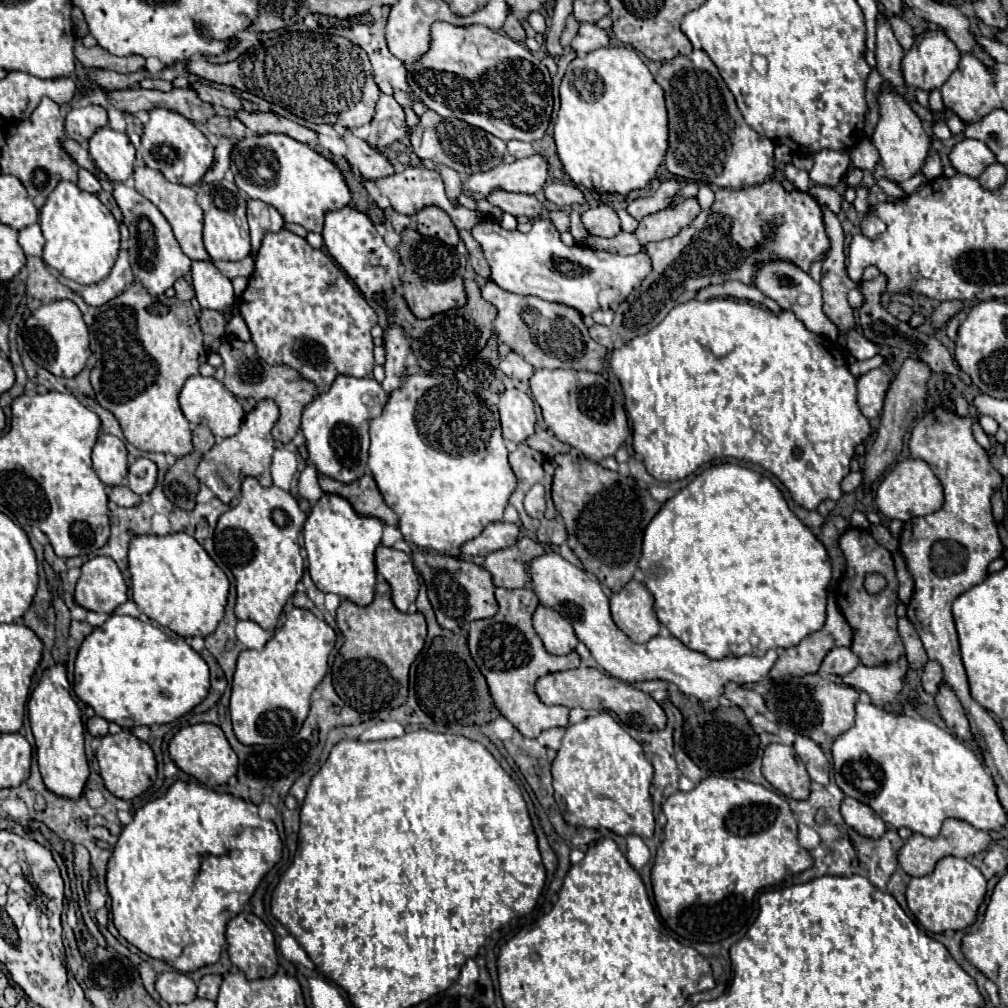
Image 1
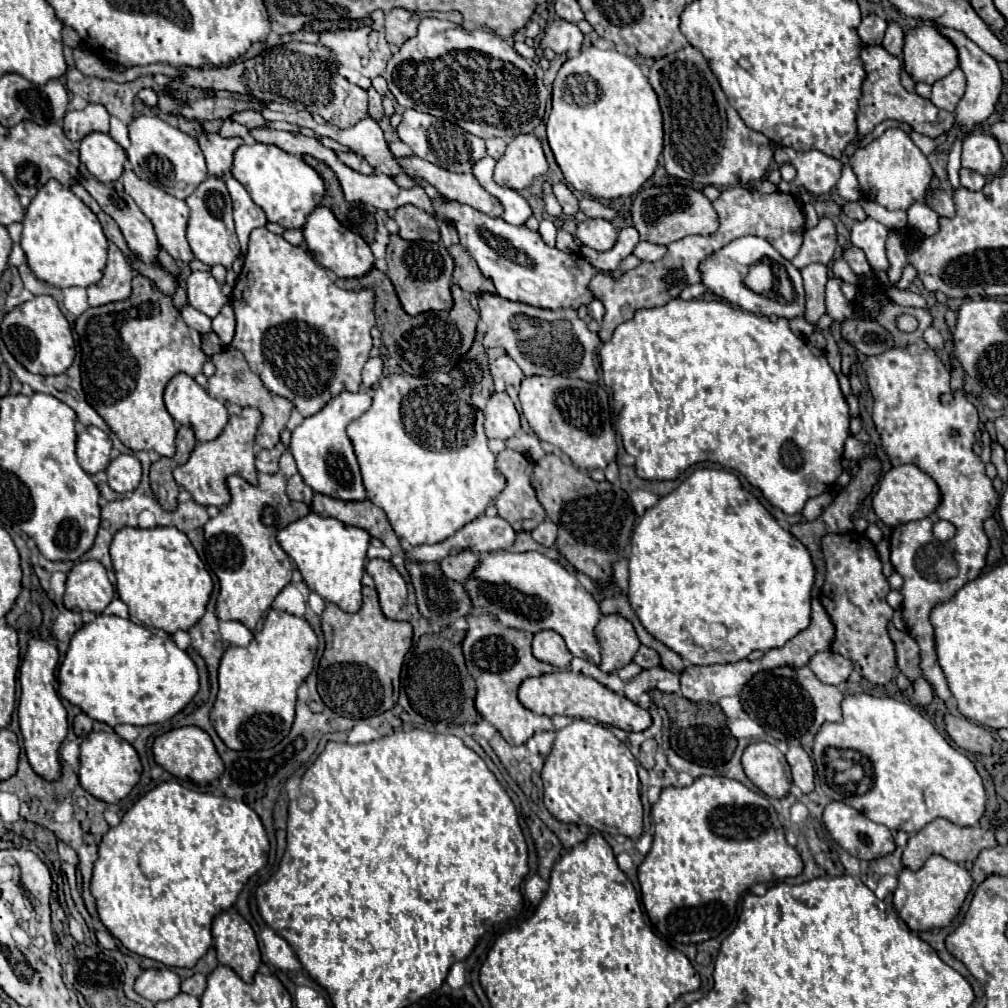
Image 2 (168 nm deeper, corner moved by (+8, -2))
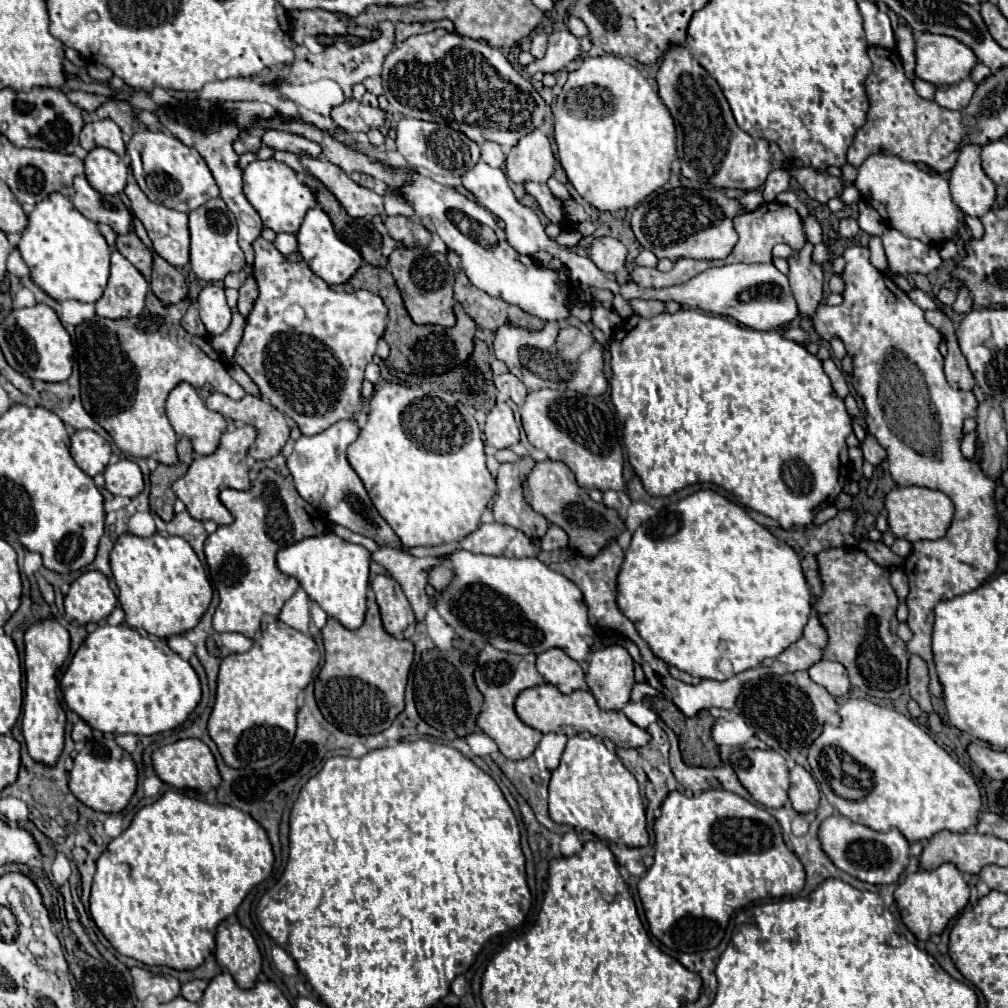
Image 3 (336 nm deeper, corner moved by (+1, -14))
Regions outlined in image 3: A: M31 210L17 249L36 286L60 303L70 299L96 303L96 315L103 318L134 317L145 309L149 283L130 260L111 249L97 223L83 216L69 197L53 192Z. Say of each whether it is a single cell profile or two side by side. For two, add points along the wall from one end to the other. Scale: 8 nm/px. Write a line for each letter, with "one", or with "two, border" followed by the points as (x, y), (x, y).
A: two, border (111, 249), (108, 279), (96, 303)

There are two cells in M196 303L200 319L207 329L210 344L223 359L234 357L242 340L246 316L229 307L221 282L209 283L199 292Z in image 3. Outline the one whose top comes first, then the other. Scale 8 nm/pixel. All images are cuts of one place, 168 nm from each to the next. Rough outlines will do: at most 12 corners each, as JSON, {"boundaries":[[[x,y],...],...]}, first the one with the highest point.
{"boundaries":[[[221,282],[209,283],[196,303],[209,337],[229,328],[232,311]],[[233,310],[229,328],[209,337],[223,359],[234,357],[242,340],[246,316]]]}

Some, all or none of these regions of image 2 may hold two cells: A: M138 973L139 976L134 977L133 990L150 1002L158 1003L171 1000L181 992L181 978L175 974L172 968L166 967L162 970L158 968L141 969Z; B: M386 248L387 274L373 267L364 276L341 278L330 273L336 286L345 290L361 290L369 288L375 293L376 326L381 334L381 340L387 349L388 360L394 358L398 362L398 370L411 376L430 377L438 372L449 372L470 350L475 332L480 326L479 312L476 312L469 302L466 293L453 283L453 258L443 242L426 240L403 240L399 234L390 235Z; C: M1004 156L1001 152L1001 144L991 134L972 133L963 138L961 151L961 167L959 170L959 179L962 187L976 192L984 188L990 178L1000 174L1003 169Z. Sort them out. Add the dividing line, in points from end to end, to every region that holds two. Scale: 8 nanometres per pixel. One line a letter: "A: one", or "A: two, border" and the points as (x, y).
A: one
B: two, border (387, 274), (401, 307), (410, 315), (450, 309), (449, 288), (452, 282)
C: two, border (961, 167), (968, 167), (989, 178)

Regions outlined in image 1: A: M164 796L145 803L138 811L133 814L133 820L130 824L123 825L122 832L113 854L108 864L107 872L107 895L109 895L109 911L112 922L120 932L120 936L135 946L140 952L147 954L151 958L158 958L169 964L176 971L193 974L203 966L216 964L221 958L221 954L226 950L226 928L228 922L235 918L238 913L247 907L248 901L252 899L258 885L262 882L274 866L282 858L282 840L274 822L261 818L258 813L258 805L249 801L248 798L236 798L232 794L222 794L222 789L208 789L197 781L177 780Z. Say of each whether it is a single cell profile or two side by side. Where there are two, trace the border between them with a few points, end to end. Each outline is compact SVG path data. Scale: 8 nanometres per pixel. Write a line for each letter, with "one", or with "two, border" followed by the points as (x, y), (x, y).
A: one

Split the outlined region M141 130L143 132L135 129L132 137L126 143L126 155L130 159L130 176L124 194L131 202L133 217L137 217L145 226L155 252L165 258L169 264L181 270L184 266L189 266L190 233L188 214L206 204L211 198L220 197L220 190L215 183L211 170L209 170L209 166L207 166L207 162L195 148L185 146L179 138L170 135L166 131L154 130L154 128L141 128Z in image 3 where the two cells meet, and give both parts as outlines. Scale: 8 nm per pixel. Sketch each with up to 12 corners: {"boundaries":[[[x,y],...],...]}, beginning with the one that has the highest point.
{"boundaries":[[[135,129],[130,176],[166,208],[197,210],[220,190],[175,135]],[[132,176],[124,194],[155,252],[189,266],[188,214],[149,200]]]}

